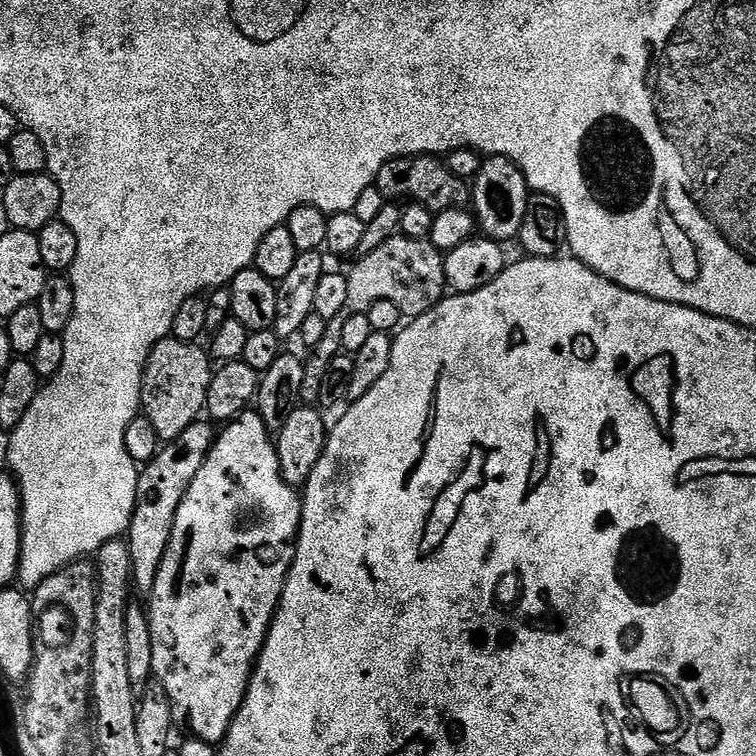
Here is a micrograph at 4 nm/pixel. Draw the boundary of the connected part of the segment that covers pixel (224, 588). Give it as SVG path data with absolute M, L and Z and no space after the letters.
M246 411L225 428L228 429L221 436L219 433L215 437L202 470L198 470L194 482L190 482L190 490L186 490L186 498L182 498L178 506L166 558L162 558L162 566L158 570L158 578L154 582L154 590L148 600L153 647L151 659L153 677L157 683L165 687L166 694L169 695L172 719L179 727L187 725L191 731L189 733L195 739L205 740L214 745L219 745L228 737L232 720L242 706L244 695L248 693L248 683L252 681L254 665L260 659L260 651L264 649L264 639L267 638L268 628L276 616L276 607L280 605L284 583L296 557L296 537L300 534L300 519L302 518L301 493L284 480L284 475L280 472L273 433L264 424L259 411Z

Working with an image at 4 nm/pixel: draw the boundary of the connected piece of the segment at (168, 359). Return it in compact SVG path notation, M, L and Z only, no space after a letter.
M161 338L158 343L153 344L152 353L144 361L144 377L138 404L142 414L154 425L154 430L158 430L161 442L176 440L178 434L186 430L186 426L197 423L205 415L214 361L200 347L199 343Z

